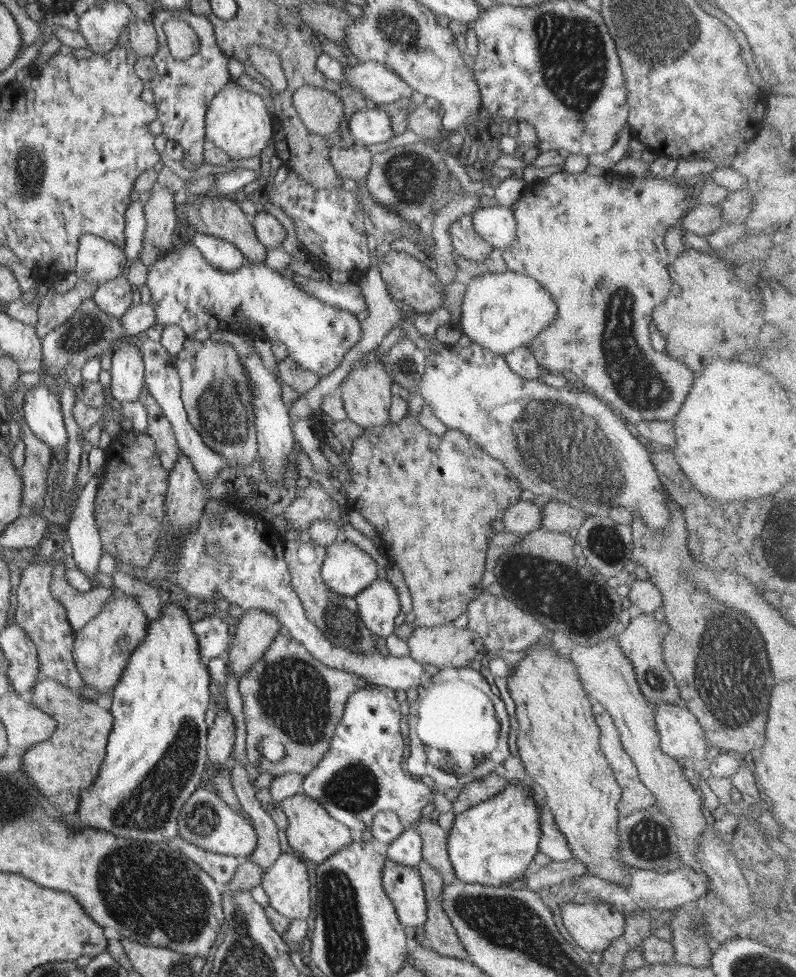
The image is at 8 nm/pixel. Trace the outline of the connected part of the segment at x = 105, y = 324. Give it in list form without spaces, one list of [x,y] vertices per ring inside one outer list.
[[[93,298],[86,299],[80,303],[77,311],[68,320],[55,327],[43,338],[43,366],[41,366],[41,370],[44,370],[43,368],[53,370],[62,368],[76,377],[89,358],[99,358],[106,350],[113,354],[118,342],[128,337],[138,339],[155,323],[156,313],[150,303],[132,306],[120,318],[112,318],[108,313],[98,309]]]

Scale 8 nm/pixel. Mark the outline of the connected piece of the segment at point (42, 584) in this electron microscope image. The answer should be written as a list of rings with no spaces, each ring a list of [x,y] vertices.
[[[49,563],[31,566],[22,571],[20,583],[16,590],[16,615],[14,620],[28,634],[37,648],[40,675],[58,681],[74,691],[80,692],[87,684],[78,672],[73,657],[73,643],[76,632],[67,619],[67,610],[56,600],[49,589],[52,570]]]

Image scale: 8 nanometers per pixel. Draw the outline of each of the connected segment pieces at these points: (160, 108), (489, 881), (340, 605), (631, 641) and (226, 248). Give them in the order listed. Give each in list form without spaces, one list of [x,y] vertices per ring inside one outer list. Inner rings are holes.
[[[189,8],[178,10],[153,9],[154,22],[153,26],[158,36],[159,50],[153,57],[156,64],[157,72],[152,78],[152,93],[154,93],[155,106],[157,107],[157,118],[163,126],[163,135],[170,140],[175,140],[182,146],[184,159],[192,164],[200,164],[205,138],[205,114],[206,109],[210,106],[212,98],[231,81],[228,70],[229,58],[222,53],[218,47],[216,38],[214,38],[215,23],[211,23],[206,16],[196,16],[192,14]],[[179,16],[181,19],[190,23],[192,30],[199,40],[199,50],[197,54],[186,59],[176,59],[169,52],[166,34],[163,32],[164,24],[169,19]]]
[[[509,784],[501,793],[457,814],[452,828],[447,833],[447,851],[455,870],[456,880],[502,887],[524,876],[533,864],[534,856],[539,852],[542,836],[540,815],[541,806],[531,797],[529,788],[524,784]]]
[[[306,539],[287,543],[284,560],[291,574],[291,588],[294,589],[301,600],[306,618],[314,622],[334,646],[340,649],[350,649],[355,653],[373,654],[376,636],[363,623],[355,597],[336,594],[325,585],[325,581],[320,574],[325,556],[324,547]]]
[[[634,611],[628,626],[618,633],[618,645],[622,649],[622,653],[626,655],[626,658],[632,663],[634,667],[634,674],[636,674],[636,680],[639,684],[642,694],[648,699],[650,706],[654,706],[656,703],[670,703],[678,705],[682,703],[681,696],[678,687],[675,685],[675,680],[668,670],[664,657],[662,655],[662,642],[666,638],[668,632],[668,626],[666,622],[658,621],[653,614],[647,615],[646,613]]]
[[[195,233],[190,239],[212,266],[224,272],[234,272],[247,262],[243,252],[227,240],[200,233]]]

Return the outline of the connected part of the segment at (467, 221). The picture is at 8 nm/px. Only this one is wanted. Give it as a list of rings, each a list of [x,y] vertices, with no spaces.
[[[472,216],[458,218],[451,227],[450,234],[454,248],[454,256],[460,256],[462,261],[483,263],[492,252],[493,246],[475,232]]]

